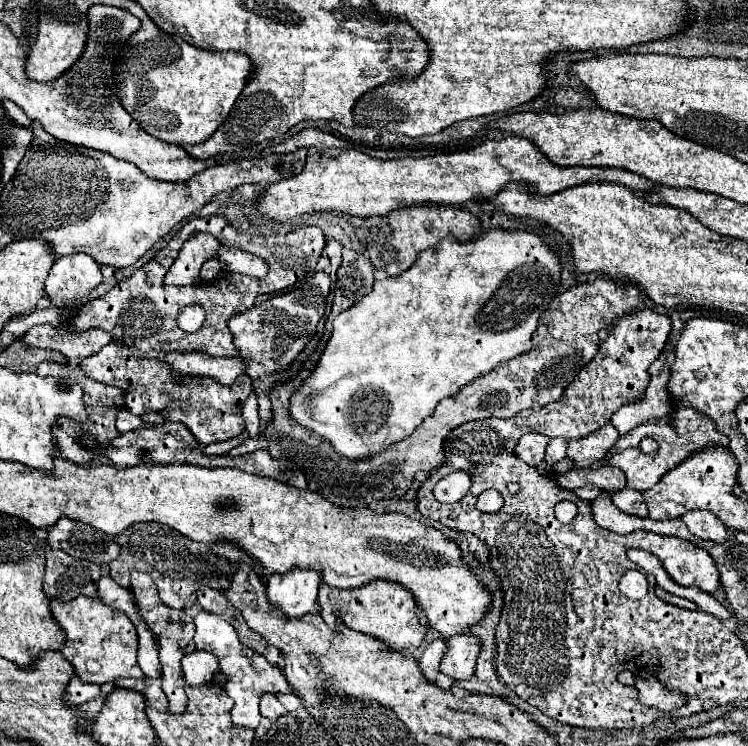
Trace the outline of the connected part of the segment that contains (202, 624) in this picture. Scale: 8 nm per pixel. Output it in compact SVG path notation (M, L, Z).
M201 610L195 616L195 644L199 650L211 652L219 658L221 672L227 676L227 682L223 688L234 700L231 719L237 728L251 728L255 730L259 726L261 714L259 711L259 698L263 692L287 692L291 694L293 688L287 684L287 678L283 676L283 670L275 664L269 664L265 656L253 652L249 646L241 644L239 638L235 636L235 630L229 622L225 622L221 616Z

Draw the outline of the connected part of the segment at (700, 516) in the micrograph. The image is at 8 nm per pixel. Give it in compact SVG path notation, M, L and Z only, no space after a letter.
M689 510L681 516L681 520L687 524L691 534L695 534L697 538L705 538L705 540L713 540L713 542L727 540L725 524L719 522L711 510Z

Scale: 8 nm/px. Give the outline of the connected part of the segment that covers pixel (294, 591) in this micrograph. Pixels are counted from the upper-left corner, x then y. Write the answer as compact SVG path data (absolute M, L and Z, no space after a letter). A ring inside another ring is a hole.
M293 568L291 572L271 574L267 578L267 596L269 602L279 606L287 616L303 616L307 612L319 612L319 584L319 572Z

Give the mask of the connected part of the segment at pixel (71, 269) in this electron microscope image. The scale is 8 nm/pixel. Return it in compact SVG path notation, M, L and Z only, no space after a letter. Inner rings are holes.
M75 254L55 260L47 280L45 296L51 308L63 310L63 320L75 316L77 308L83 306L93 288L101 284L101 270L91 256Z

